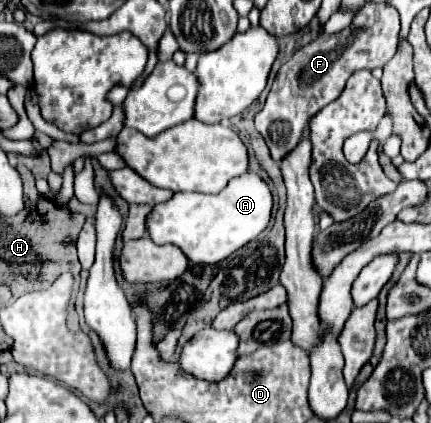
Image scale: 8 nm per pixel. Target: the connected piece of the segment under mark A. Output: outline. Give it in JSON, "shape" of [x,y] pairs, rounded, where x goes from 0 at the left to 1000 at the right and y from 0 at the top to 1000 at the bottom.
{"shape":[[[573,407],[541,421],[508,459],[411,454],[397,473],[364,482],[341,515],[341,548],[360,577],[406,577],[429,591],[448,624],[503,624],[592,567],[624,534],[629,496],[629,444],[601,411]]]}

